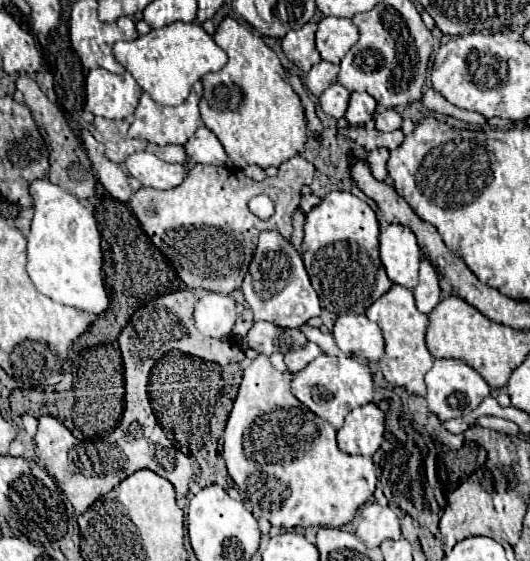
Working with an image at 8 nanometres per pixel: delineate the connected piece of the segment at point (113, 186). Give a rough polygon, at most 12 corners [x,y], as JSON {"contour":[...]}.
{"contour":[[84,130],[86,154],[102,186],[120,202],[132,198],[122,168],[104,154],[104,144]]}

